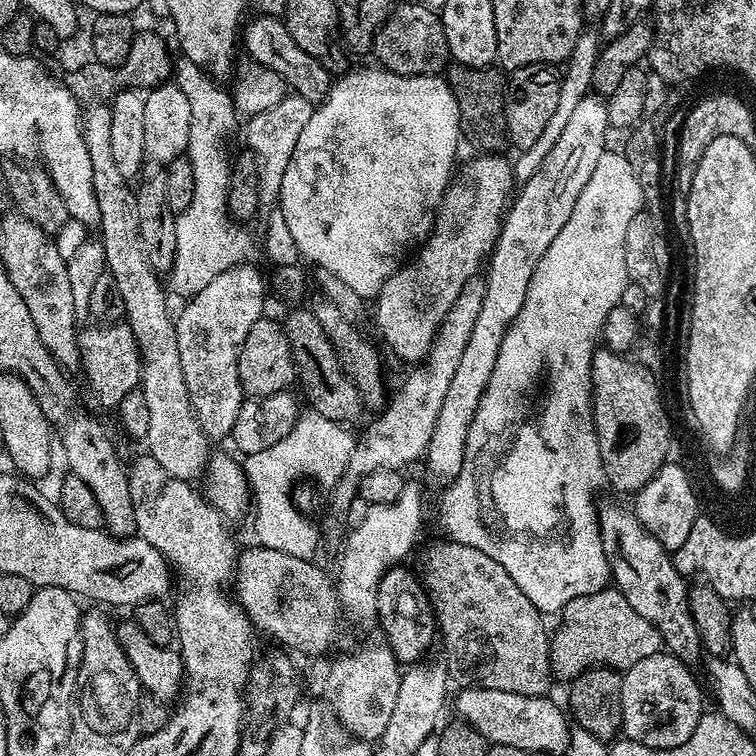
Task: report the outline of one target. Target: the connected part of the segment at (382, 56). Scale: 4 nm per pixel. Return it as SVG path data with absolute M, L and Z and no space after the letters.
M422 2L416 4L397 3L388 13L388 21L371 37L372 52L376 55L375 63L389 72L400 76L431 76L440 74L449 67L450 55L446 40L446 30L443 28L441 13L434 8L427 8Z

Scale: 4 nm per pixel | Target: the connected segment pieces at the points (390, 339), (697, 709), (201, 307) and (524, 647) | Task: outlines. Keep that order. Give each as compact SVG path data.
M480 154L475 158L477 160L470 161L464 169L461 167L458 172L459 179L448 185L444 200L436 213L436 223L432 225L428 239L419 245L420 253L417 254L416 260L409 259L403 266L397 267L396 271L386 278L374 300L377 330L384 335L385 342L392 347L393 354L410 364L408 366L419 365L427 357L440 324L448 316L450 306L460 297L468 281L479 273L476 271L480 267L481 269L485 267L496 244L496 237L500 233L501 221L514 196L514 187L512 188L514 168L509 161L507 164L503 160L505 158L503 155Z
M667 650L655 652L642 662L634 662L623 673L622 682L622 718L624 719L623 735L629 740L645 744L647 748L677 748L682 746L694 734L706 705L700 697L700 684L692 677L693 669Z
M251 263L239 264L219 274L210 286L185 303L175 317L182 378L186 382L192 412L200 429L216 442L231 437L234 418L244 405L246 393L238 378L238 354L250 326L265 315L264 280Z
M444 538L437 548L424 556L422 583L432 601L436 622L442 639L448 665L448 675L457 685L465 688L493 688L527 696L548 696L548 687L554 684L552 674L552 649L549 629L544 629L545 617L536 609L534 602L518 590L518 582L502 570L490 554L482 554L469 544L460 544Z

